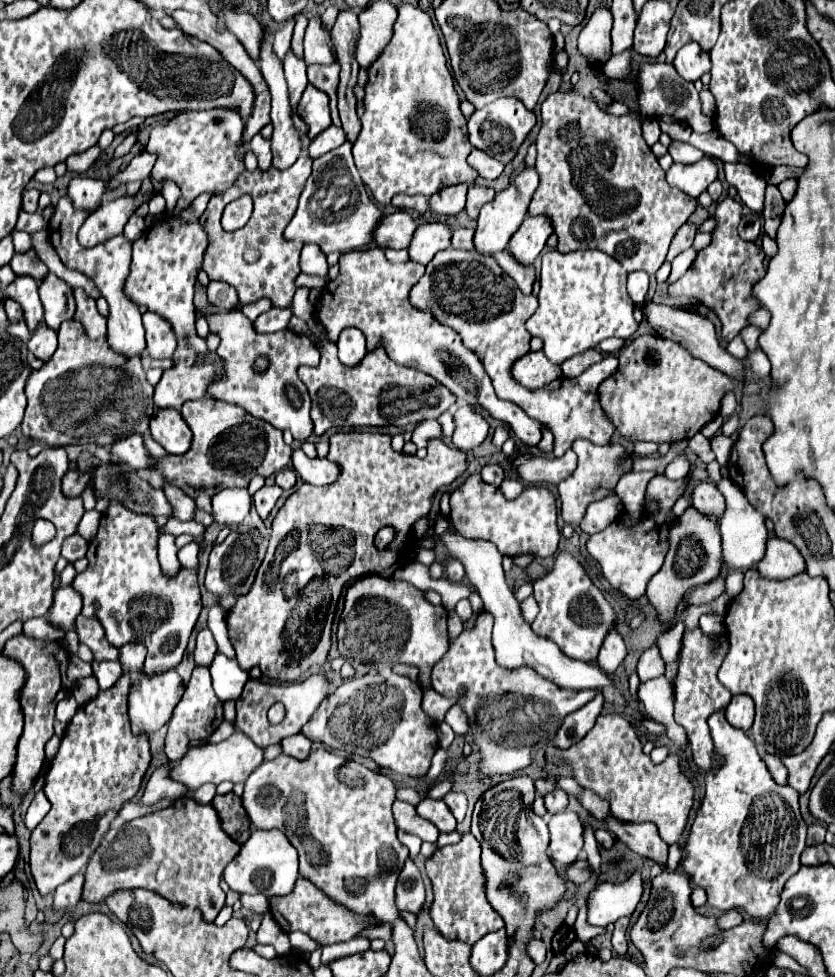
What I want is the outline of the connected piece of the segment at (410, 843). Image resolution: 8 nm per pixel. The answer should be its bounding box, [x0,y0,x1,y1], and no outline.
[399,830,421,860]

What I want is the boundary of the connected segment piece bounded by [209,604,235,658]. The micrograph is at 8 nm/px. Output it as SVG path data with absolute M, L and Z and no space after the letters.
M217 604L209 610L209 630L213 632L217 644L219 644L219 650L227 656L227 658L235 658L235 650L233 646L229 644L229 638L227 638L227 628L225 628L225 610Z

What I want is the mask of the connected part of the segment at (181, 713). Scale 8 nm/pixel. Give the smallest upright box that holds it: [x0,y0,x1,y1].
[165,666,223,762]

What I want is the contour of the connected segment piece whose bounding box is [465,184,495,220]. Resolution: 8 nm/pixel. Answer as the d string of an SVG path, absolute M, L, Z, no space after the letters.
M473 184L467 192L467 214L471 220L475 220L479 216L479 210L491 200L495 198L495 190L493 188L485 188L485 186L479 186L479 184Z

